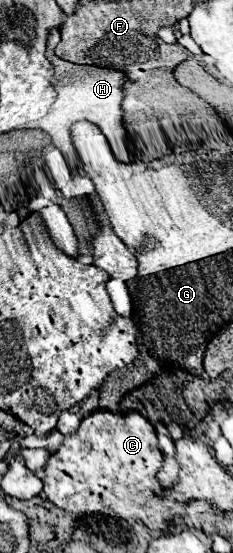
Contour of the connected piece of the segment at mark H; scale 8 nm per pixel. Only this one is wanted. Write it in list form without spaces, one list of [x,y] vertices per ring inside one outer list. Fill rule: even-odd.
[[[58,28],[50,31],[47,40],[47,58],[55,68],[55,78],[53,84],[57,88],[57,100],[51,104],[49,112],[45,114],[45,118],[35,122],[35,128],[45,130],[51,138],[53,144],[63,152],[67,164],[77,170],[79,160],[71,142],[71,126],[79,120],[89,120],[93,124],[97,124],[101,128],[101,132],[107,136],[109,146],[115,154],[117,160],[121,162],[133,162],[133,154],[129,150],[129,142],[127,142],[127,130],[123,126],[123,86],[129,82],[127,74],[121,70],[113,70],[113,68],[101,68],[101,66],[79,66],[79,64],[71,64],[67,60],[61,60],[55,56],[54,48],[61,41],[61,34]],[[73,78],[79,78],[73,82]]]

